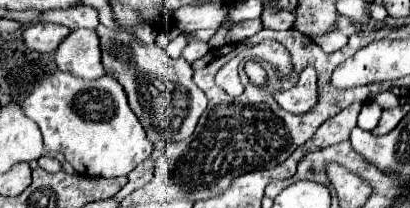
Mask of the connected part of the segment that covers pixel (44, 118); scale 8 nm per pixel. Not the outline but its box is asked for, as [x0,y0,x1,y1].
[21,71,153,177]

